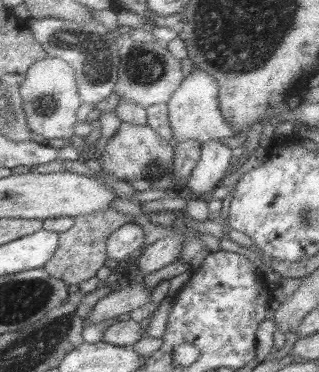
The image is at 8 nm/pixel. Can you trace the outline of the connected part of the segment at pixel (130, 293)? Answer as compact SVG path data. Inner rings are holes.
M142 280L137 283L128 282L120 290L100 298L83 322L85 325L89 325L129 313L134 308L140 308L148 303L150 293L151 290L143 285Z

